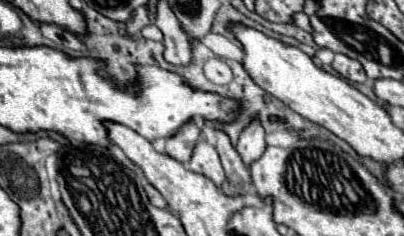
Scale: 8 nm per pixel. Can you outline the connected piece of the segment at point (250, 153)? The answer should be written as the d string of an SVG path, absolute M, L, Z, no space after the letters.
M254 118L244 128L244 132L240 134L240 140L236 144L236 150L240 152L240 156L246 164L250 164L250 162L254 162L262 156L262 152L266 150L266 140L264 138L266 138L266 132L264 132L260 120Z

